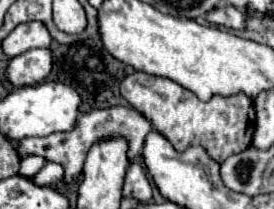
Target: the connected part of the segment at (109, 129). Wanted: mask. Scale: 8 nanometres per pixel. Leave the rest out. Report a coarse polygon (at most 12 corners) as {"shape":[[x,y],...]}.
{"shape":[[133,107],[95,109],[69,133],[27,137],[19,155],[43,155],[73,183],[89,147],[109,135],[143,151],[151,121]]}

